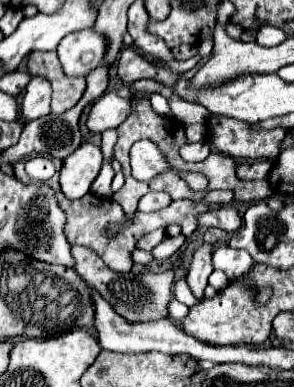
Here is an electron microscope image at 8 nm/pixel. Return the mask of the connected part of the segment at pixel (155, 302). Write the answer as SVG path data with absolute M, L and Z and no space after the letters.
M72 246L70 248L72 258L74 258L74 268L76 272L92 286L100 292L100 296L104 300L108 300L114 310L124 316L128 322L144 322L144 320L160 320L160 318L168 318L168 302L172 298L172 282L174 282L174 272L166 270L160 274L130 274L130 290L128 290L128 274L114 274L110 268L106 268L106 264L102 262L102 258L98 254L94 254L90 248L84 246Z

